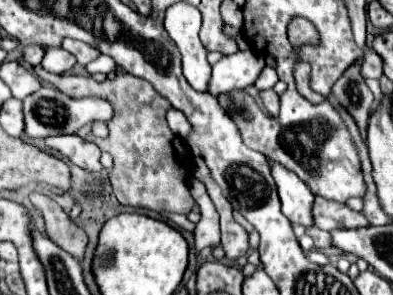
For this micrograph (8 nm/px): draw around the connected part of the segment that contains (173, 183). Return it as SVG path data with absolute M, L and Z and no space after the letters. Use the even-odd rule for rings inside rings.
M40 65L34 67L34 73L42 81L52 83L71 98L100 97L116 109L112 121L108 121L108 139L102 139L96 145L114 157L110 183L120 203L132 207L146 207L158 213L166 211L188 215L192 211L194 199L188 191L188 181L192 175L192 153L184 145L184 141L172 135L172 131L168 129L164 115L172 105L168 105L168 99L160 97L160 93L156 93L152 85L148 85L148 81L120 71L114 81L106 79L102 83L96 83L90 75L82 77L52 74L44 71Z

